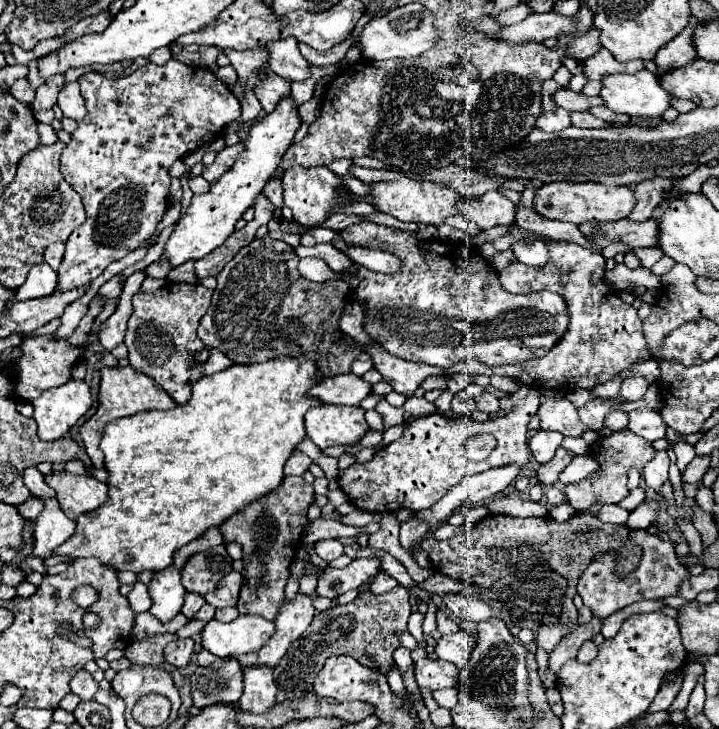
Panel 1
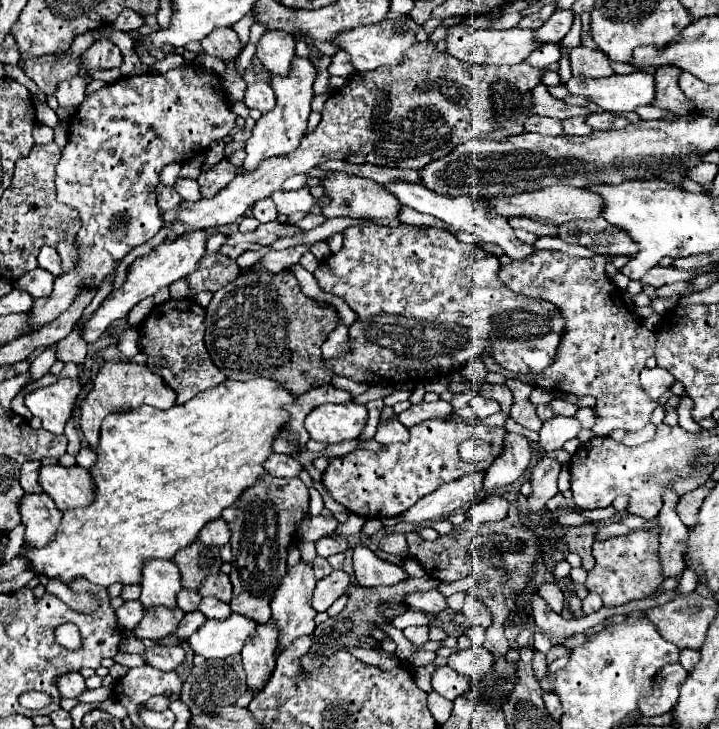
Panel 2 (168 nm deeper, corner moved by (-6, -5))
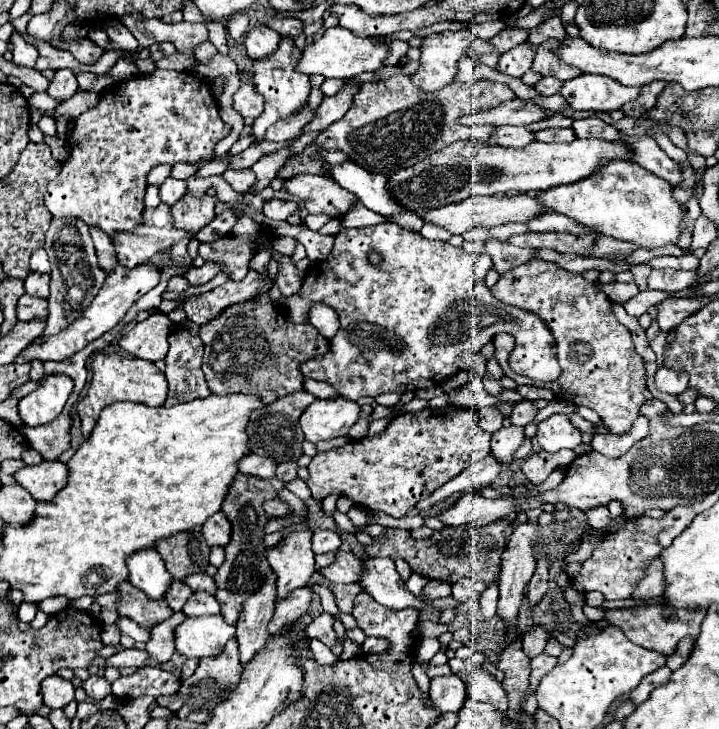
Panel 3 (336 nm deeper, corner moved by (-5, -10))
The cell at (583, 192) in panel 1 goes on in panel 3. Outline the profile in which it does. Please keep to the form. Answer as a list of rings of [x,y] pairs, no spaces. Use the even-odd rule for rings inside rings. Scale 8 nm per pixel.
[[[514,195],[514,197],[468,197],[460,203],[452,203],[452,205],[444,205],[438,209],[428,209],[426,213],[422,213],[422,221],[424,223],[434,223],[438,227],[444,227],[446,231],[450,231],[452,235],[462,235],[464,231],[472,229],[472,227],[496,227],[496,225],[504,225],[504,223],[528,223],[530,219],[546,213],[548,209],[544,209],[538,199],[528,197],[528,195]]]

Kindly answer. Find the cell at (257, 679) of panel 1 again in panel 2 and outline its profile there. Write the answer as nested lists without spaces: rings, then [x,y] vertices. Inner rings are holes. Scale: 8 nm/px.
[[[269,620],[267,624],[257,626],[255,638],[251,638],[251,642],[247,642],[241,650],[243,668],[247,672],[247,686],[253,692],[253,696],[261,694],[265,682],[275,670],[275,644],[277,628]]]

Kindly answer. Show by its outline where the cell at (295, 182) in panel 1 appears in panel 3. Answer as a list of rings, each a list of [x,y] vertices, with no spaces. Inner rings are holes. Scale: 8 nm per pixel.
[[[270,199],[264,203],[262,213],[264,217],[272,219],[272,221],[286,221],[294,211],[296,211],[296,203],[294,201],[280,201],[280,199]]]

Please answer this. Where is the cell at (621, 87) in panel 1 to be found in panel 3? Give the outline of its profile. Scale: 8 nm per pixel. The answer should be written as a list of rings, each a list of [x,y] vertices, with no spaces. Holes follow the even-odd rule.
[[[580,75],[564,81],[558,91],[572,109],[578,111],[612,111],[640,95],[640,87],[626,87],[602,75]]]

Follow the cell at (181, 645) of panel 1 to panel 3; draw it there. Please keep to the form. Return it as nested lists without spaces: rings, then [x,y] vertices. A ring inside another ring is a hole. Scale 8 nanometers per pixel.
[[[124,649],[112,657],[106,659],[106,667],[116,667],[116,669],[122,669],[122,667],[142,667],[144,661],[148,659],[148,653],[146,651],[138,651],[138,649]]]

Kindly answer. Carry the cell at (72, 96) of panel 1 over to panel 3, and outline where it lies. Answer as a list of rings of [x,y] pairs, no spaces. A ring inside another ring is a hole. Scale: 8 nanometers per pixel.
[[[58,69],[46,91],[50,97],[66,101],[76,93],[76,89],[78,89],[78,81],[76,81],[72,69]]]

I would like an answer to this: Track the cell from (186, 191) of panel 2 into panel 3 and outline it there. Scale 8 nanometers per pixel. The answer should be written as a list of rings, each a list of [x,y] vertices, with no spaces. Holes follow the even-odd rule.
[[[168,177],[162,185],[160,185],[160,199],[166,205],[174,205],[178,203],[178,199],[182,199],[186,195],[186,183]]]

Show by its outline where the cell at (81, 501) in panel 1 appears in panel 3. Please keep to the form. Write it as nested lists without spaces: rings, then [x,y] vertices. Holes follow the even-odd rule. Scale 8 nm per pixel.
[[[42,461],[40,465],[22,467],[14,473],[18,485],[22,485],[36,501],[52,501],[54,495],[66,485],[68,467],[60,461]]]

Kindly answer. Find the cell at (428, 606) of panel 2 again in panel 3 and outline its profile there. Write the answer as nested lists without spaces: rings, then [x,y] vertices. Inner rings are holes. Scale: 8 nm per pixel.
[[[370,557],[362,561],[362,567],[364,571],[362,579],[358,579],[358,585],[362,587],[362,591],[370,593],[376,603],[390,609],[402,607],[416,607],[420,611],[426,609],[426,605],[406,589],[406,583],[396,573],[392,559]]]

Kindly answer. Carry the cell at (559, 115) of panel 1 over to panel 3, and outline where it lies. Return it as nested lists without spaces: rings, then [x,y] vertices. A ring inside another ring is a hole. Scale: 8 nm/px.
[[[498,127],[496,133],[484,141],[484,145],[500,145],[500,147],[524,147],[532,143],[534,135],[526,127]]]

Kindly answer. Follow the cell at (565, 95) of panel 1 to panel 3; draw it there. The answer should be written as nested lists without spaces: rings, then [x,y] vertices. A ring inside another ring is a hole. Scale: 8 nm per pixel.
[[[510,99],[494,109],[464,115],[458,121],[460,125],[466,125],[466,127],[472,127],[472,125],[502,127],[502,125],[530,125],[540,119],[542,119],[542,107],[534,103],[524,103],[520,99]]]

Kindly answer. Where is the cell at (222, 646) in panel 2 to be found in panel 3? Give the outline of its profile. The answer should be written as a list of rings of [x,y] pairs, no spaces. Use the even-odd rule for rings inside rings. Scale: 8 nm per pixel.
[[[206,615],[180,623],[174,629],[174,645],[184,657],[216,657],[234,635],[236,627],[228,625],[222,615]]]

